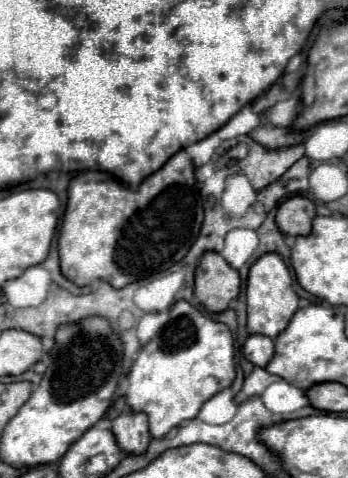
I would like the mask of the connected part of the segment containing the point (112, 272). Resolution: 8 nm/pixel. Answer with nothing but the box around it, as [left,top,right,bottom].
[59,150,203,288]

